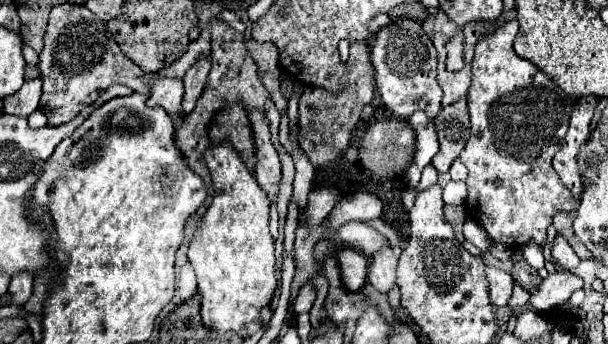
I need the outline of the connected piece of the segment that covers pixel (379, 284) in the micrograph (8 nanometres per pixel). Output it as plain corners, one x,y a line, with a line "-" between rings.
381,247
371,259
367,269
367,281
381,293
387,293
395,285
395,269
397,257
393,255
391,247

